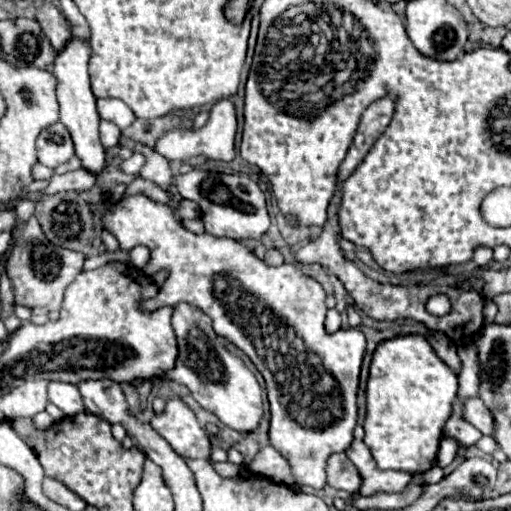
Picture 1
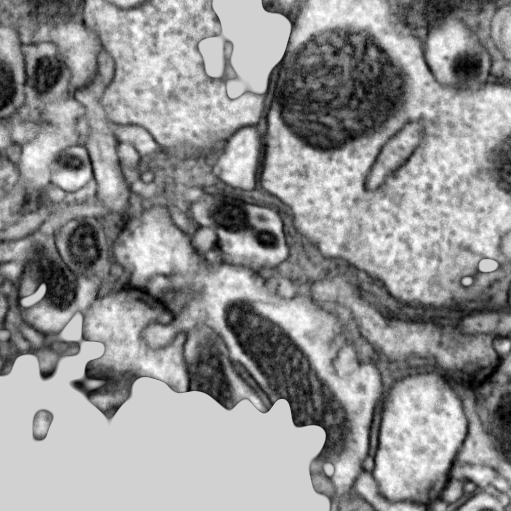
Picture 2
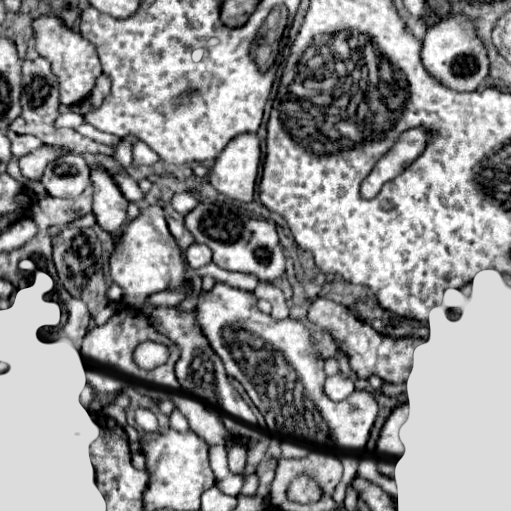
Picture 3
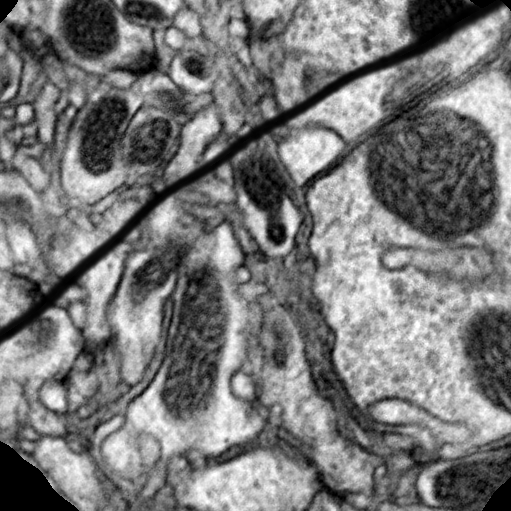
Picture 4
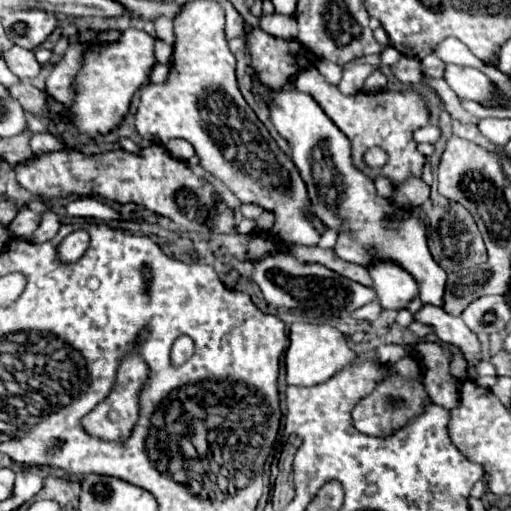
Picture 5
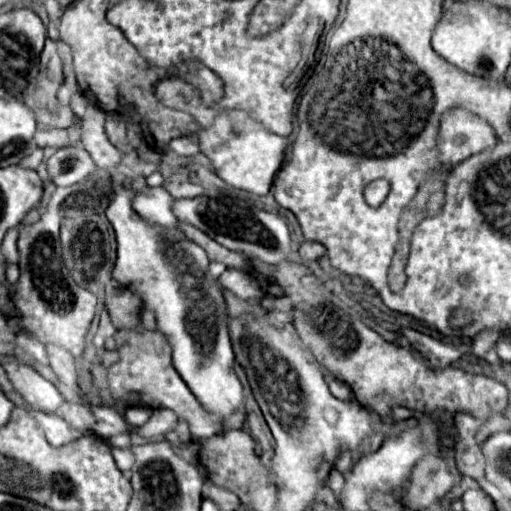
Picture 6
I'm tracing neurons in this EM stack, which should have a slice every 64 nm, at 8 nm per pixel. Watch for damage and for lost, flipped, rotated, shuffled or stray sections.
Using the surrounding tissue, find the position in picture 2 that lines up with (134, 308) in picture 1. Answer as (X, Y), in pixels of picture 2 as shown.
(149, 334)

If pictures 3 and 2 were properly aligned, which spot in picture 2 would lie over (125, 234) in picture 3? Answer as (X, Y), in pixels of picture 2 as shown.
(128, 223)

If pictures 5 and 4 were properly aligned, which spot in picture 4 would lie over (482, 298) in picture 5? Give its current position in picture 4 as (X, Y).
(179, 83)

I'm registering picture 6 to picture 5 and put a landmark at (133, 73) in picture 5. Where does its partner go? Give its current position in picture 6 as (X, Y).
(373, 471)

